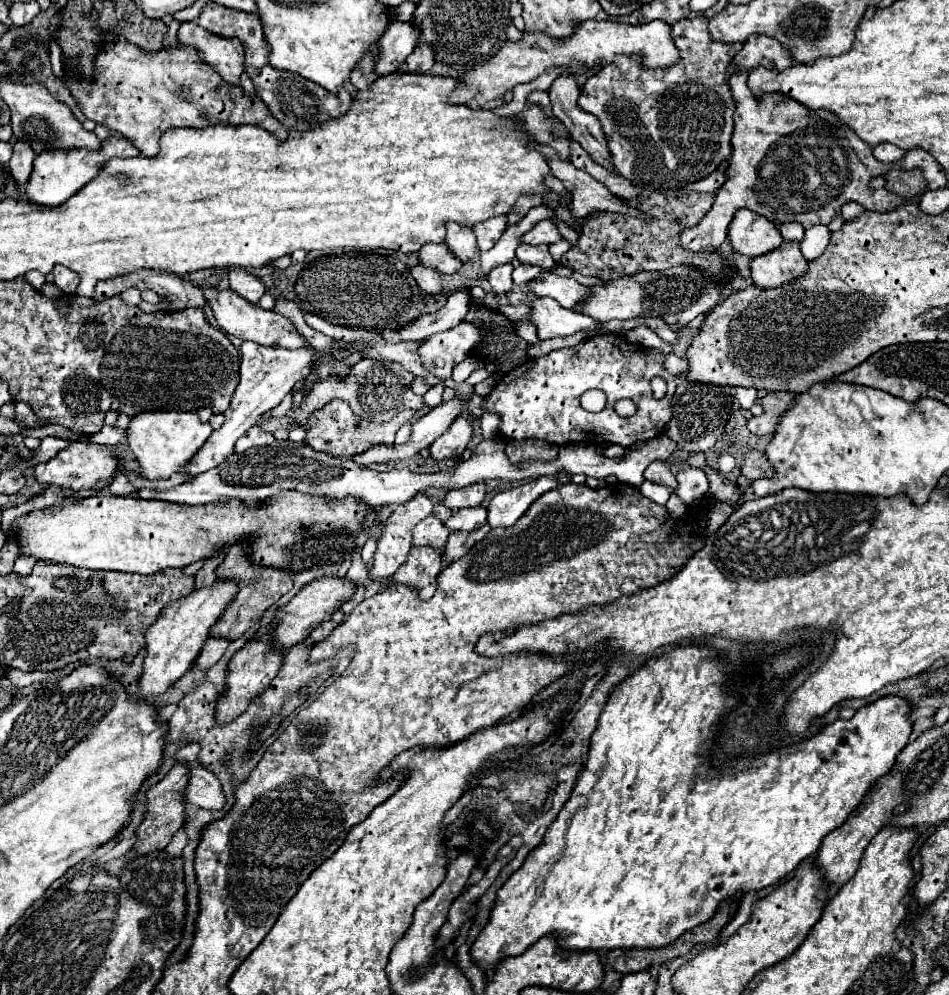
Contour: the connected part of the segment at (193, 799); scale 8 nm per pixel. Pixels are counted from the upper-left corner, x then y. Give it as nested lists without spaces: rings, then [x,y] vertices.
[[[200,765],[190,767],[188,771],[188,785],[184,789],[184,799],[186,803],[194,803],[204,809],[222,809],[224,805],[220,781]]]

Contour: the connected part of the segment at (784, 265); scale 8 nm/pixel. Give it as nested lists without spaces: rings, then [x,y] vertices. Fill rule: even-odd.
[[[784,241],[772,253],[752,259],[750,269],[758,289],[774,289],[802,277],[808,271],[808,261],[800,253],[800,243]]]

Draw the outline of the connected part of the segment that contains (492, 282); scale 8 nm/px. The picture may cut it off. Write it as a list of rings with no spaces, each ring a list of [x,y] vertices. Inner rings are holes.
[[[506,263],[506,265],[496,267],[496,269],[486,277],[486,281],[488,281],[488,285],[490,285],[490,289],[492,289],[494,295],[504,297],[504,295],[508,295],[508,293],[512,291],[512,287],[514,287],[514,283],[512,283],[512,269],[514,269],[514,267],[512,267],[510,263]]]

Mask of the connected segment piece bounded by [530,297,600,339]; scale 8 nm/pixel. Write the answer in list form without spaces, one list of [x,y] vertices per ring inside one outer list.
[[[542,297],[532,303],[530,319],[536,325],[540,339],[566,337],[566,335],[574,335],[582,329],[594,329],[600,325],[598,321],[592,321],[592,317],[588,317],[580,311],[570,311],[570,309],[560,307],[550,297]]]

